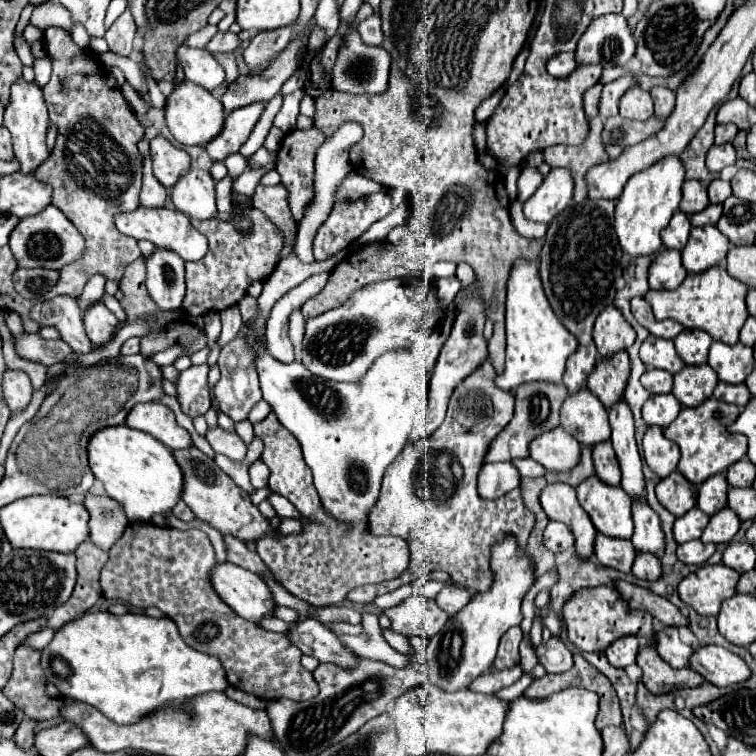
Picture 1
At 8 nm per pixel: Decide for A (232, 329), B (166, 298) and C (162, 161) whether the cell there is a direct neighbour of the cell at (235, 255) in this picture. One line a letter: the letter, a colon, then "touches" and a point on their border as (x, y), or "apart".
A: touches (228, 307)
B: touches (185, 284)
C: apart

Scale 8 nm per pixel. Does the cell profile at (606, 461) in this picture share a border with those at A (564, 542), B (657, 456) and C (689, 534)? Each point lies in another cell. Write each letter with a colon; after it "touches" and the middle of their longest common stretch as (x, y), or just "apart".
A: apart
B: apart
C: apart

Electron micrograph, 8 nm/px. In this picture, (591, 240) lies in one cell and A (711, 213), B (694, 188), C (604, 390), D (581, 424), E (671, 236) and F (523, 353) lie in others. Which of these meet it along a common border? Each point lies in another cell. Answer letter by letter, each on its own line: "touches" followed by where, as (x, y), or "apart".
A: apart
B: apart
C: touches (591, 370)
D: touches (577, 390)
E: apart
F: touches (557, 317)

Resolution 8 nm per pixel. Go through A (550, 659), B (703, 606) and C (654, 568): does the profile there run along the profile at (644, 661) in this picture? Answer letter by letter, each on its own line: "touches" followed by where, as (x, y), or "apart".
A: apart
B: apart
C: apart

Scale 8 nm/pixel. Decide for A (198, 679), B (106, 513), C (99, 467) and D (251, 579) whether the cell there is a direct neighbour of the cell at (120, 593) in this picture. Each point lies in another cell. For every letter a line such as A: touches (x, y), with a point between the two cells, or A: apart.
A: touches (199, 650)
B: touches (119, 536)
C: touches (139, 521)
D: touches (224, 601)

